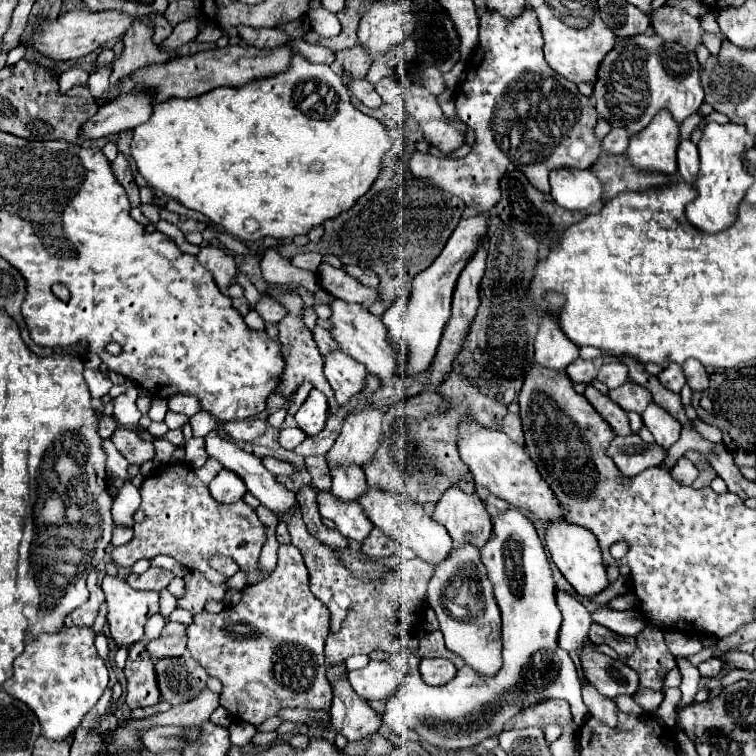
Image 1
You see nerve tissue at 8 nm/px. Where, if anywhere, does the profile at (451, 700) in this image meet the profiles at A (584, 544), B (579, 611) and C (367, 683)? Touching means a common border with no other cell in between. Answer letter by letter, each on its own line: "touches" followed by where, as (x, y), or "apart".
A: touches (546, 550)
B: touches (561, 622)
C: touches (396, 687)

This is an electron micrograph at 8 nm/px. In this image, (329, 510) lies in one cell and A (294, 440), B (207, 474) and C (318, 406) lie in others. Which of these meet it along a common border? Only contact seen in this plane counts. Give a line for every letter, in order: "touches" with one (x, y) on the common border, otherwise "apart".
A: apart
B: apart
C: apart

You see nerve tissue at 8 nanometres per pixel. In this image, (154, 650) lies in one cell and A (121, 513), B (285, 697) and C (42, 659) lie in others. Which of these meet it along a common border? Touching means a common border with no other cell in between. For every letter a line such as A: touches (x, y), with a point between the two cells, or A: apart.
A: apart
B: touches (186, 639)
C: apart

